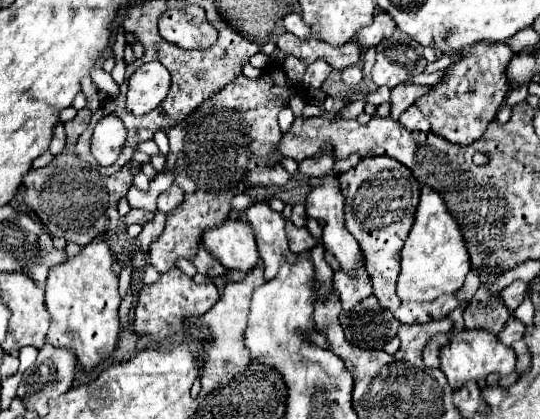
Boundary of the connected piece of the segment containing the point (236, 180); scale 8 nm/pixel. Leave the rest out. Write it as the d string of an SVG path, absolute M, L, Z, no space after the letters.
M283 65L263 69L259 79L239 75L221 91L211 95L201 107L197 107L187 119L167 129L169 155L165 161L165 173L173 173L173 185L185 191L183 203L167 213L167 223L161 237L151 245L151 265L165 273L175 265L177 257L191 259L201 241L201 233L207 227L223 223L231 213L231 199L253 187L283 187L291 181L291 173L281 163L267 165L267 157L277 153L281 143L281 131L277 115L289 107L291 95L303 95L301 87L289 81Z

